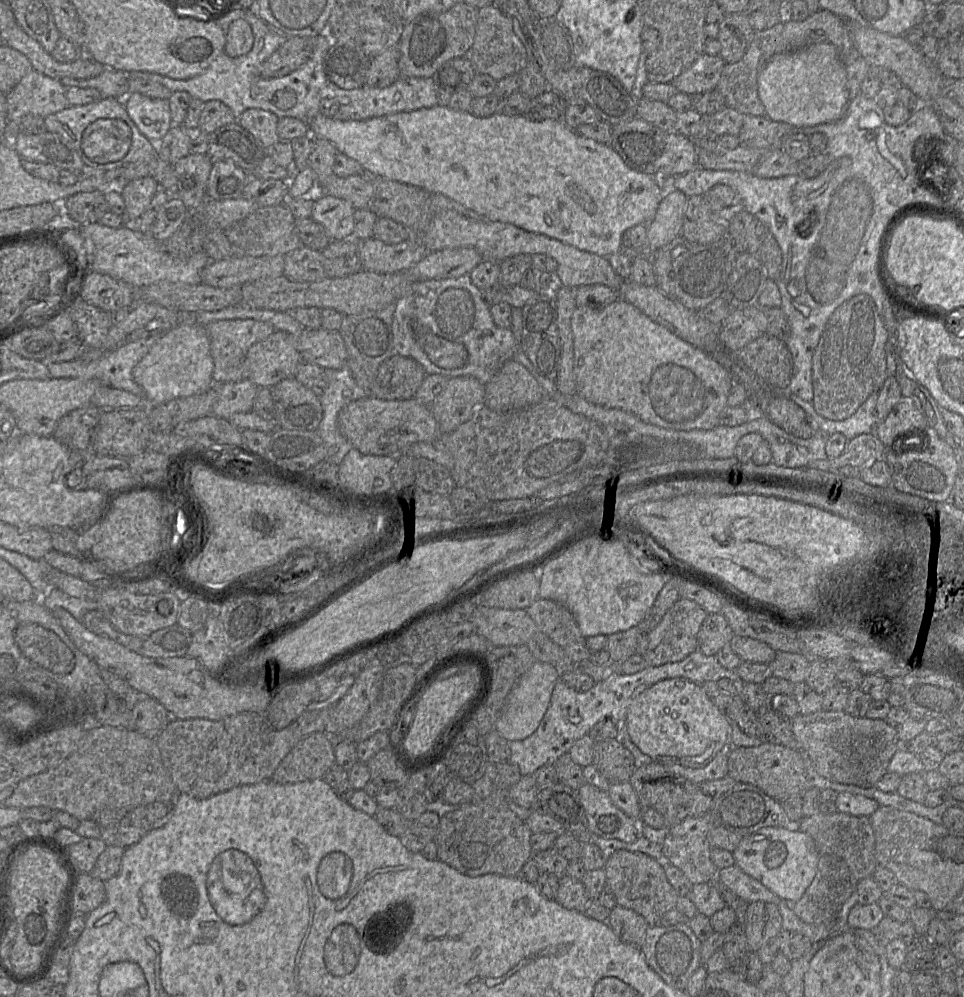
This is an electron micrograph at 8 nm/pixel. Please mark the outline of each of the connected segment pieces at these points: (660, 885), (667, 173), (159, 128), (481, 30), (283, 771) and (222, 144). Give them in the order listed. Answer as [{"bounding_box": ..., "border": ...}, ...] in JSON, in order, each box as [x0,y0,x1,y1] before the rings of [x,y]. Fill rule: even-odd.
[{"bounding_box":[603,849,679,926],"border":[[[621,849],[607,857],[603,869],[606,874],[605,885],[611,888],[617,904],[641,915],[649,926],[659,925],[662,916],[675,909],[679,895],[666,877],[663,860],[642,852]]]},{"bounding_box":[659,131,699,179],"border":[[[676,131],[669,132],[659,177],[672,179],[696,167],[699,166],[694,140]]]},{"bounding_box":[123,92,173,143],"border":[[[133,92],[123,99],[125,109],[139,131],[158,143],[173,127],[169,101]]]},{"bounding_box":[469,5,528,81],"border":[[[495,5],[478,10],[476,32],[469,59],[476,73],[486,74],[496,81],[518,73],[528,61],[526,48],[513,31],[512,17]]]},{"bounding_box":[271,732,336,784],"border":[[[324,732],[302,738],[281,761],[271,780],[280,784],[294,784],[322,779],[336,764],[334,747]]]},{"bounding_box":[207,123,268,173],"border":[[[232,123],[208,134],[207,156],[213,161],[230,161],[246,173],[254,173],[268,154],[251,133]]]}]

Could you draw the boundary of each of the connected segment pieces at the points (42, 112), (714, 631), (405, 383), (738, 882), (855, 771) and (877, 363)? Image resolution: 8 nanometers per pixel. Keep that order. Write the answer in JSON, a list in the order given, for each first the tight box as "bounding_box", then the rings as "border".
[{"bounding_box":[6,70,70,134],"border":[[[34,70],[25,75],[6,97],[8,133],[11,134],[20,132],[20,121],[25,115],[45,118],[70,106],[66,87],[60,80]]]},{"bounding_box":[697,613,735,656],"border":[[[722,613],[708,614],[697,635],[697,649],[706,656],[716,655],[735,635]]]},{"bounding_box":[369,354,426,400],"border":[[[396,354],[379,366],[369,396],[381,400],[413,398],[425,377],[426,372],[418,362]]]},{"bounding_box":[717,865,782,905],"border":[[[737,865],[719,869],[717,882],[748,903],[764,901],[778,905],[782,901],[760,881],[746,874]]]},{"bounding_box":[791,710,898,787],"border":[[[819,710],[798,714],[791,719],[792,732],[812,760],[817,773],[826,779],[859,787],[874,787],[888,771],[898,749],[897,728],[886,719],[856,717],[846,711]]]},{"bounding_box":[811,295,888,421],"border":[[[855,295],[835,309],[812,358],[811,402],[819,415],[835,421],[848,419],[873,392],[882,388],[888,377],[885,354],[887,340],[888,331],[871,296]]]}]

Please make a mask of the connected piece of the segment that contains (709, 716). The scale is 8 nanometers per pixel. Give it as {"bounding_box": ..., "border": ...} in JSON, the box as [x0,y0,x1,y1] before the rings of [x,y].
{"bounding_box":[623,677,730,768],"border":[[[676,677],[639,688],[632,698],[623,720],[623,731],[653,761],[679,762],[681,766],[704,768],[721,750],[730,747],[730,721],[710,700],[702,684]]]}

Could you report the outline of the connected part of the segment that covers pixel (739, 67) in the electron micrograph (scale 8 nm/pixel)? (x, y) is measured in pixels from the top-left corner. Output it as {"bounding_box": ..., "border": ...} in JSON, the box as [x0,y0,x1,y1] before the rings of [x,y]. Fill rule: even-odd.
{"bounding_box":[716,9,871,116],"border":[[[819,9],[802,21],[780,21],[771,28],[754,31],[743,58],[736,63],[726,63],[723,67],[716,89],[725,98],[727,107],[733,108],[744,115],[765,116],[766,110],[758,93],[758,75],[761,68],[776,54],[795,51],[820,42],[832,43],[837,48],[846,69],[848,100],[850,102],[860,94],[861,83],[871,65],[861,56],[856,48],[847,29],[846,21],[825,9]]]}

